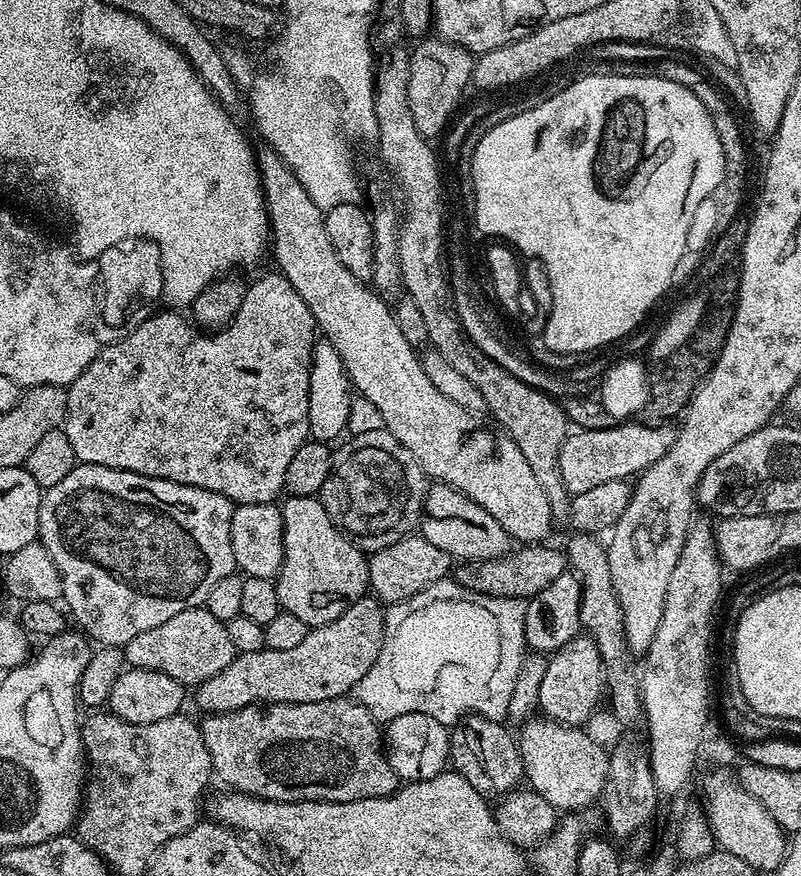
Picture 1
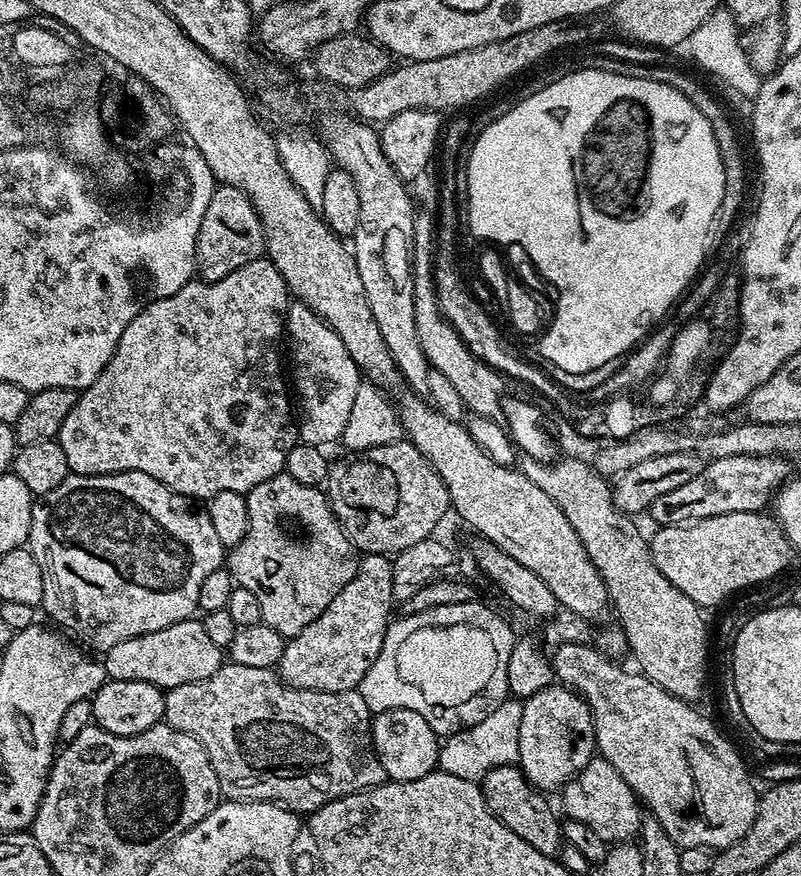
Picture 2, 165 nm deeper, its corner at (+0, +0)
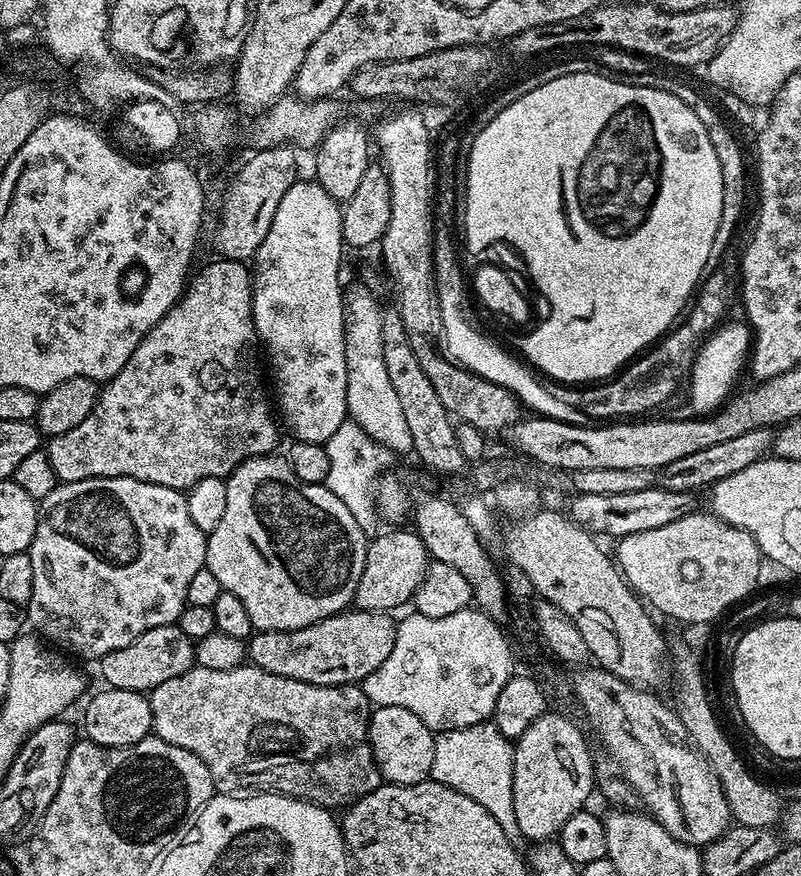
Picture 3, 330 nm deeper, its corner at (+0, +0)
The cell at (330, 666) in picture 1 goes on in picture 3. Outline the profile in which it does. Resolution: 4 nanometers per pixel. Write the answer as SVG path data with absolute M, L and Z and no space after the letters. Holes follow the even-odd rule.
M400 530L381 531L373 535L366 550L366 566L362 566L362 578L358 578L356 587L356 608L367 612L388 612L400 608L411 601L416 588L422 582L430 563L430 557L422 538L415 531L396 532Z

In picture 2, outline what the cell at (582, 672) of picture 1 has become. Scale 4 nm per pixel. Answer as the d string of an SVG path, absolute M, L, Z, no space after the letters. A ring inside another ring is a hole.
M553 682L546 690L538 690L538 694L523 701L523 706L522 727L518 729L518 766L535 788L545 794L552 794L555 788L556 791L563 789L564 785L576 779L576 775L593 760L596 752L596 731L592 715L588 703L571 688L566 688L559 682Z

